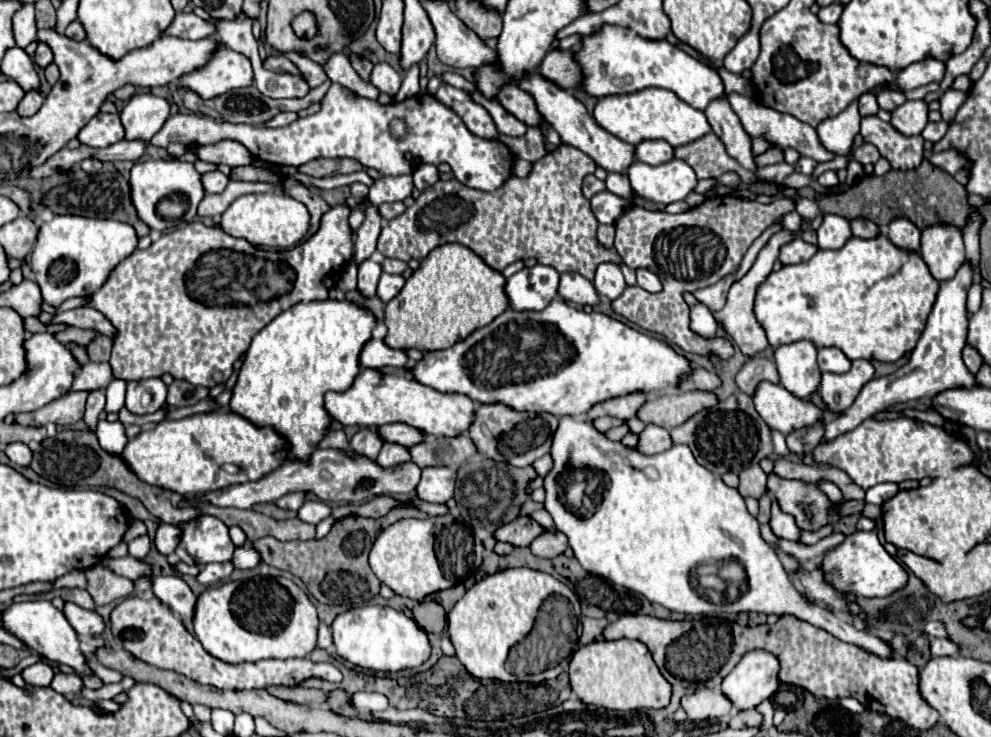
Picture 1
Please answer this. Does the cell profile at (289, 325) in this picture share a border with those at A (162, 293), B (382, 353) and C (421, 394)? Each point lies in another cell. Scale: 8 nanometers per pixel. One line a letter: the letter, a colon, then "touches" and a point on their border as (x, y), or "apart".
A: touches (280, 313)
B: touches (360, 351)
C: touches (337, 392)

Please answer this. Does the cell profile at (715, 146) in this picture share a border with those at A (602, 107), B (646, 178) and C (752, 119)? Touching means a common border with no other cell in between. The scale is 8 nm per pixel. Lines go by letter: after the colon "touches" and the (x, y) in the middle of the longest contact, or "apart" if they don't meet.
A: touches (693, 141)
B: touches (688, 165)
C: apart

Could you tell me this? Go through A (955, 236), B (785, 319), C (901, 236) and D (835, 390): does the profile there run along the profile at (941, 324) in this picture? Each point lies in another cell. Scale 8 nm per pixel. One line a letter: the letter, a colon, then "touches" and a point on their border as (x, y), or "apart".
A: touches (954, 274)
B: touches (926, 318)
C: apart
D: touches (858, 394)

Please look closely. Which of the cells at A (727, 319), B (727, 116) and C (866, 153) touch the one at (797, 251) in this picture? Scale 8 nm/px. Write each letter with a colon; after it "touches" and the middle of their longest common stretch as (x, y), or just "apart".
A: touches (784, 244)
B: apart
C: apart

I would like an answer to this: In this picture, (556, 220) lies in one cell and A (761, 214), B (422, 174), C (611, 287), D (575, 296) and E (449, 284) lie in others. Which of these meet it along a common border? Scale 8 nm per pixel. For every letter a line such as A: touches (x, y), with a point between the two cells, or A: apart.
A: touches (618, 253)
B: touches (430, 185)
C: touches (603, 263)
D: touches (578, 273)
E: touches (469, 250)

